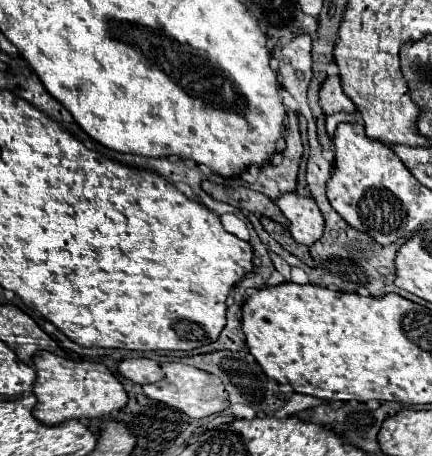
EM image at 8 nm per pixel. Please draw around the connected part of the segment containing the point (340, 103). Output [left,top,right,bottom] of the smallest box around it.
[319,75,357,115]

